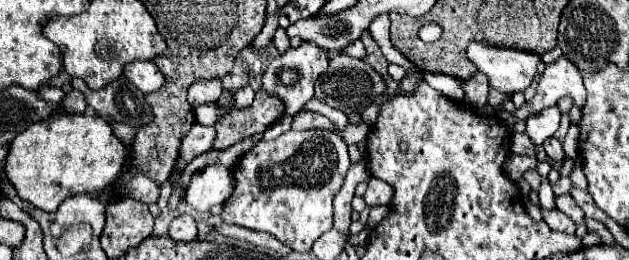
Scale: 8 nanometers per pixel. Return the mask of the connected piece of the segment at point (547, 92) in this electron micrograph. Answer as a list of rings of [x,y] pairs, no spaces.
[[[560,56],[556,62],[548,64],[546,70],[542,72],[536,88],[536,96],[530,102],[526,102],[522,108],[518,108],[512,114],[506,110],[498,110],[496,116],[512,132],[516,122],[526,120],[528,116],[554,106],[564,96],[570,96],[574,104],[582,108],[582,102],[586,100],[586,88],[582,84],[582,74],[574,66],[574,62]]]

